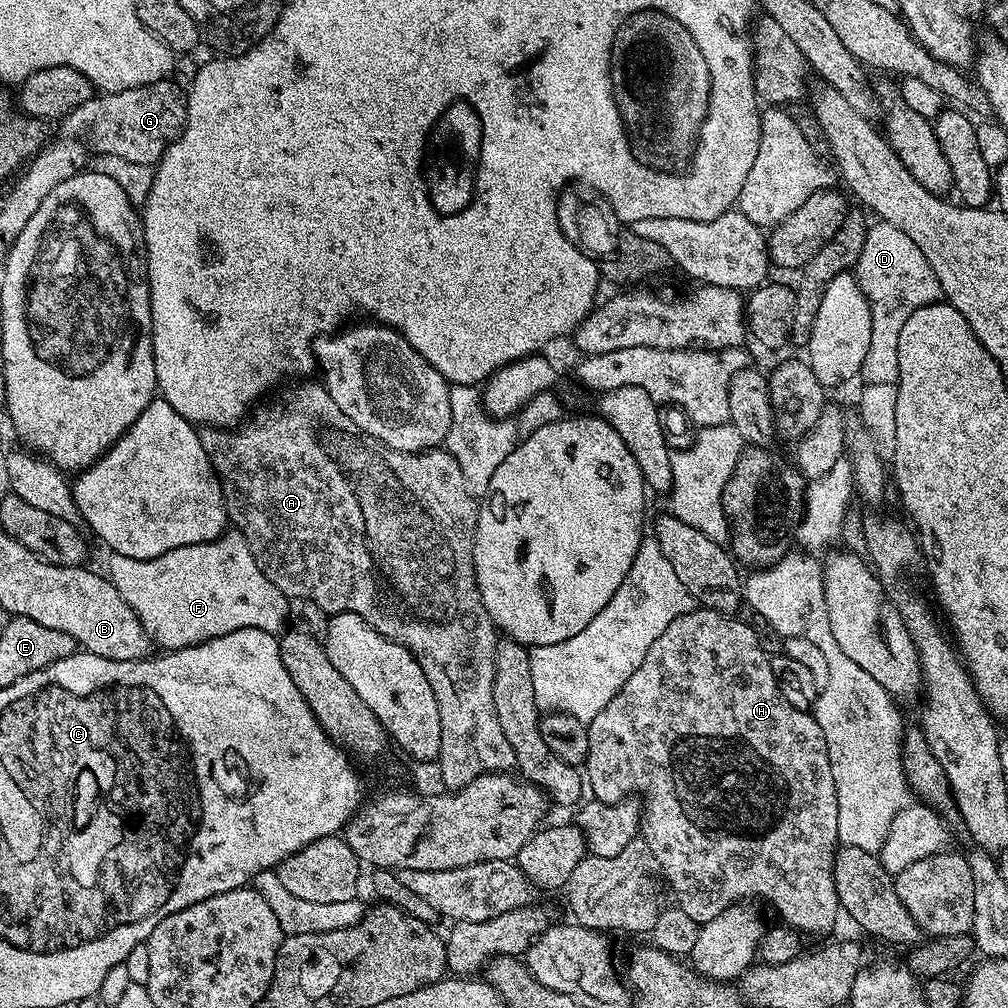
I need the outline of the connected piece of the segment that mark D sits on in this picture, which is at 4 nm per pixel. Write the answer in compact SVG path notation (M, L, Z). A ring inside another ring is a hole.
M883 222L873 223L867 229L854 275L862 294L866 294L870 318L874 322L870 330L870 350L866 350L866 362L862 362L860 376L864 384L896 384L900 378L898 334L902 334L902 325L914 310L937 303L936 275L930 270L930 262L926 262L926 254L922 254L902 230Z

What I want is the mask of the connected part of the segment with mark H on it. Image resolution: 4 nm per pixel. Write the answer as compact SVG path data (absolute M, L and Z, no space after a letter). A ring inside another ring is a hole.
M697 606L693 612L682 614L682 618L674 618L674 622L670 622L670 626L666 626L665 632L654 641L654 646L650 646L650 650L646 650L646 658L642 658L642 666L638 666L638 670L634 670L634 674L630 674L630 678L626 678L626 686L622 686L622 690L618 690L618 694L614 694L614 698L610 698L610 702L606 702L606 707L598 713L598 718L594 718L589 722L588 737L590 738L590 750L588 751L588 759L586 761L586 769L588 768L588 776L586 772L586 784L590 792L592 792L591 795L595 799L607 804L618 804L622 800L635 796L639 797L642 801L642 819L639 835L642 837L644 844L650 846L659 871L663 875L664 872L668 875L668 884L672 887L673 894L676 895L675 903L695 924L702 925L714 918L718 918L718 914L722 914L731 904L743 901L745 898L752 898L748 896L761 896L762 899L769 900L780 911L780 916L784 919L781 921L787 927L795 928L801 934L807 934L807 932L828 932L835 926L836 919L841 919L842 909L838 902L838 890L834 888L834 858L836 857L836 849L840 844L840 835L838 834L838 790L834 790L834 770L830 766L830 754L826 746L826 738L822 734L822 726L818 726L816 717L811 711L795 708L784 697L772 669L769 653L762 650L762 646L758 642L756 629L751 628L745 620L727 612L715 612L712 608L705 608L703 606ZM708 832L712 832L712 840L707 836Z

